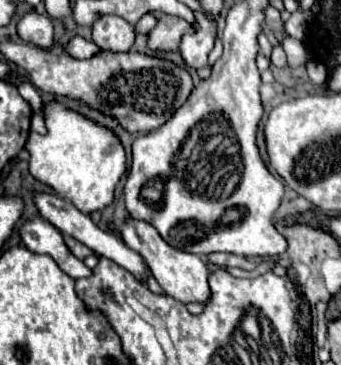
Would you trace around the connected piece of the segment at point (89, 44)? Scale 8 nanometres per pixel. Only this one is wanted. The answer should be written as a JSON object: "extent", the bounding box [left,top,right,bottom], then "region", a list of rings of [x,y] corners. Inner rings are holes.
{"extent":[67,37,99,59],"region":[[[73,37],[73,41],[67,45],[67,51],[75,59],[89,59],[93,57],[99,49],[93,41],[85,41],[83,37]]]}

